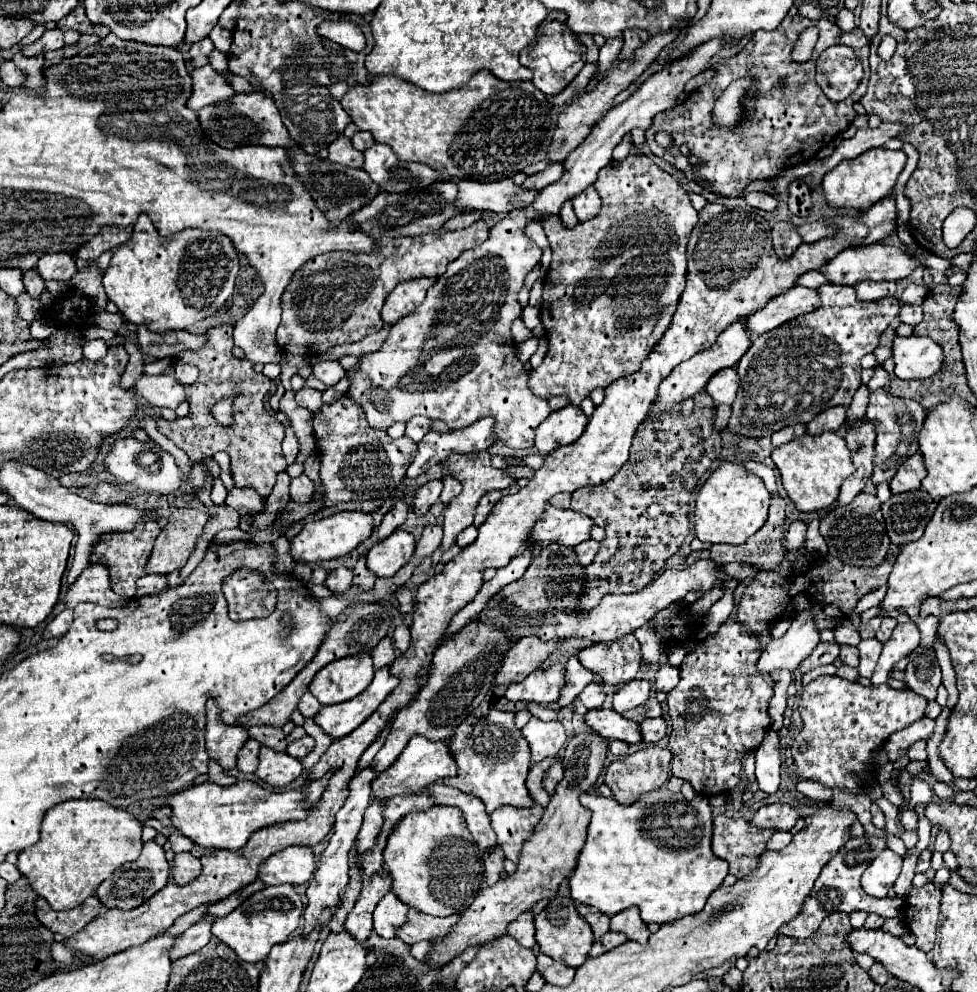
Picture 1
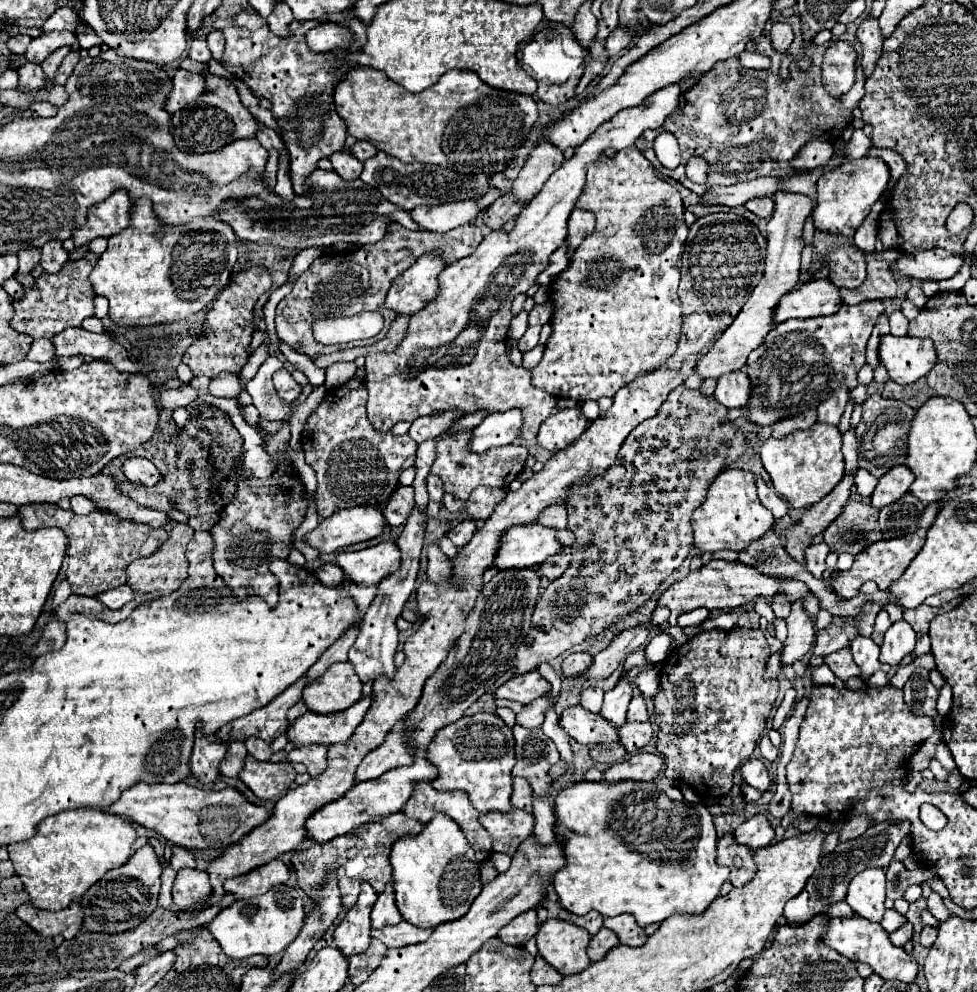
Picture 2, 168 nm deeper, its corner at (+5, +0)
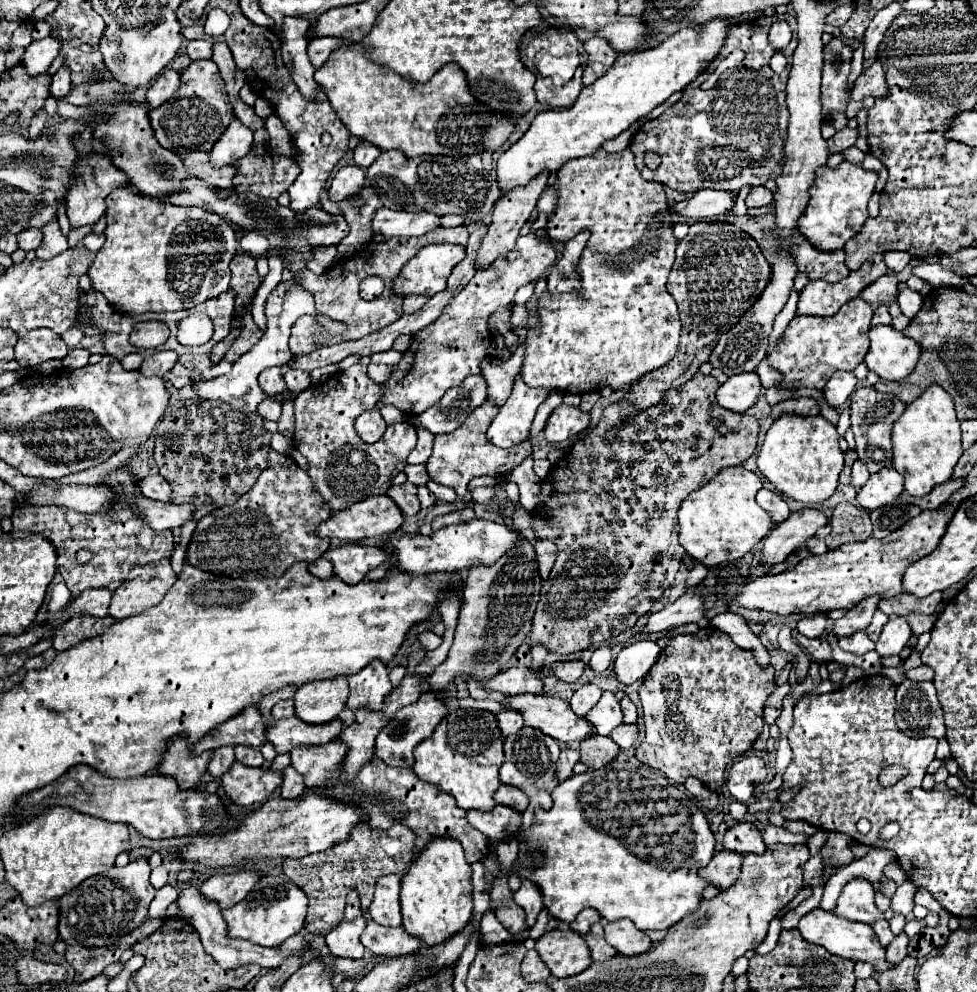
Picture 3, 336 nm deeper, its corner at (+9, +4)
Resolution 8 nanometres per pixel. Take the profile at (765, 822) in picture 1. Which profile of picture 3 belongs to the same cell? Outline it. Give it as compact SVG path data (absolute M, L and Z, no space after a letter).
M739 821L731 829L727 829L723 847L729 851L743 853L743 855L745 853L761 855L767 849L767 845L761 837L761 831L755 827L755 823L749 823L749 821Z

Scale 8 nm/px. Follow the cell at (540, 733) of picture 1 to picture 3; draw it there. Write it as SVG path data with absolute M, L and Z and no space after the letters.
M523 727L517 733L505 739L505 763L501 765L499 779L501 783L509 783L525 791L529 797L529 805L535 809L551 807L551 791L557 787L555 779L555 763L559 759L559 745L553 737L543 735L541 731L533 731L533 727Z

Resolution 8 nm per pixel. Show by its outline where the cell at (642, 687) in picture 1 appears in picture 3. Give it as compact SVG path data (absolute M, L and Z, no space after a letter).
M605 691L599 699L599 703L585 715L595 731L599 735L609 735L617 725L623 723L623 713L621 713L621 707L619 707L619 701L615 697L615 693L611 691Z

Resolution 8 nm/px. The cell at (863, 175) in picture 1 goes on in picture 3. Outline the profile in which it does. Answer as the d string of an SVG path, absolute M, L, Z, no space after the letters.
M843 161L839 167L831 169L827 165L819 167L815 171L815 183L811 187L811 201L805 209L805 217L799 219L797 229L801 235L809 239L817 249L821 251L835 251L841 249L847 239L851 239L865 223L867 215L867 203L875 191L877 173L867 171L861 165Z

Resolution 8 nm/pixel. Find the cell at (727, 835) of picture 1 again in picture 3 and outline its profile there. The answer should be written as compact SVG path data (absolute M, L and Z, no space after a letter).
M723 849L723 851L719 851L719 853L713 855L713 859L709 861L709 865L703 867L699 871L699 875L707 877L719 889L727 889L741 875L741 867L743 867L743 855L737 855L735 851Z

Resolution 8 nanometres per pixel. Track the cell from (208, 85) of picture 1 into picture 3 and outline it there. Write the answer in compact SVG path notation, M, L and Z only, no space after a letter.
M173 69L163 71L153 81L153 85L149 87L149 91L147 91L147 103L151 107L159 107L161 103L169 101L177 93L177 87L181 87L181 75L177 71L173 71Z

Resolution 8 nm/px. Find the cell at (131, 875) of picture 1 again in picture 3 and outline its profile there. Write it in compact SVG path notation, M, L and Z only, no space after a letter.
M145 857L129 861L125 867L111 867L109 871L85 879L79 887L59 899L59 939L65 943L81 943L87 947L107 947L119 941L147 917L155 887L149 881L151 865Z

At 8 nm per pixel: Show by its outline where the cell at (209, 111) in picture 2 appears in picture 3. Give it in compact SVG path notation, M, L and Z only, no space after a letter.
M205 59L205 61L193 61L183 73L181 73L181 87L169 99L157 109L151 109L151 125L155 129L157 141L165 147L171 149L173 153L185 157L191 155L193 151L203 151L209 153L211 147L217 143L221 133L229 127L233 121L233 107L229 103L227 91L225 91L225 81L219 75L219 69L215 61Z

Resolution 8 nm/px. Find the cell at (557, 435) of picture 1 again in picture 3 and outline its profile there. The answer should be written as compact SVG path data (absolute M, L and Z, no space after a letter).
M559 405L547 419L543 429L549 443L563 443L589 425L589 415L573 405Z

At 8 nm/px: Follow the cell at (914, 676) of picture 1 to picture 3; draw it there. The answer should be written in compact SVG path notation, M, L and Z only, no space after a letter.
M905 679L897 685L895 721L909 737L945 737L943 709L933 681Z

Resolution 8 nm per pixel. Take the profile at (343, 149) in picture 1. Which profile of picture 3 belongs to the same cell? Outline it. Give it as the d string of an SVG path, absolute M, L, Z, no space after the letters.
M345 165L339 171L335 171L331 187L329 187L329 199L341 201L349 195L355 195L365 183L365 171L357 165Z

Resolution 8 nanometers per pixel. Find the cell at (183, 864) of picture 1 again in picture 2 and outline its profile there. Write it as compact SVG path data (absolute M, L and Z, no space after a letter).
M181 869L173 885L173 909L203 909L211 895L211 883L205 871Z

